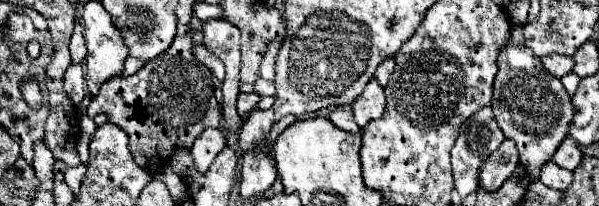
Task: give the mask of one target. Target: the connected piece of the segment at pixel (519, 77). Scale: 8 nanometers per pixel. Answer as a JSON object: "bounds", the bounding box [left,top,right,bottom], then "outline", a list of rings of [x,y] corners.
{"bounds":[491,41,573,183],"outline":[[[509,41],[499,53],[497,67],[499,71],[493,85],[491,109],[503,135],[515,141],[519,151],[519,169],[527,183],[531,183],[539,179],[541,167],[553,159],[555,149],[567,137],[573,119],[571,95],[565,91],[561,79],[549,75],[541,59],[535,57],[525,45],[515,45]]]}

